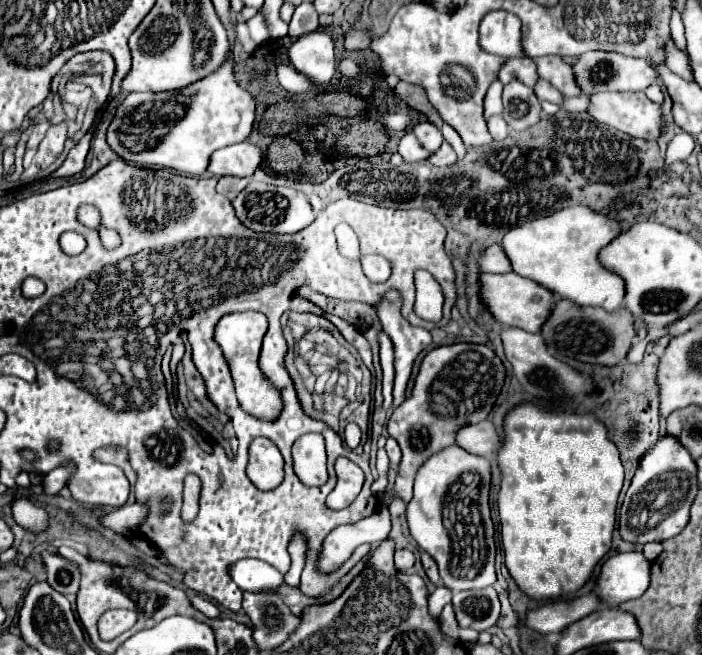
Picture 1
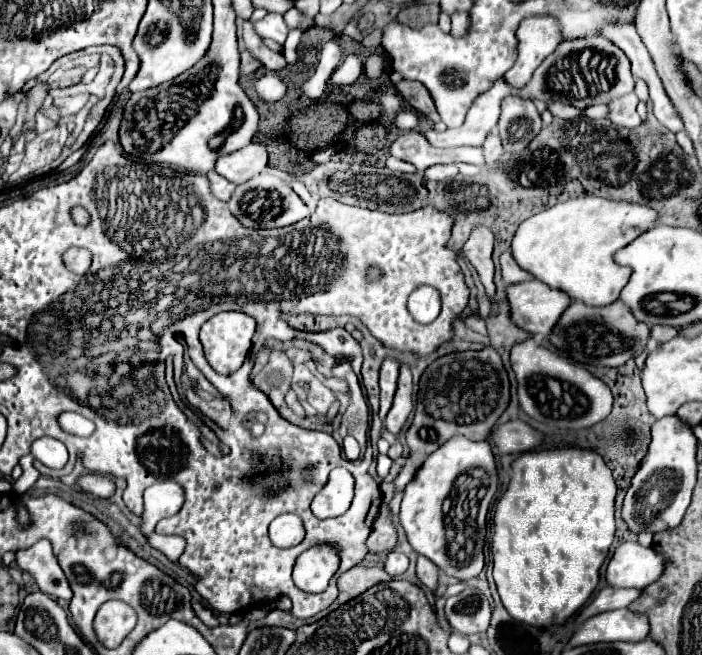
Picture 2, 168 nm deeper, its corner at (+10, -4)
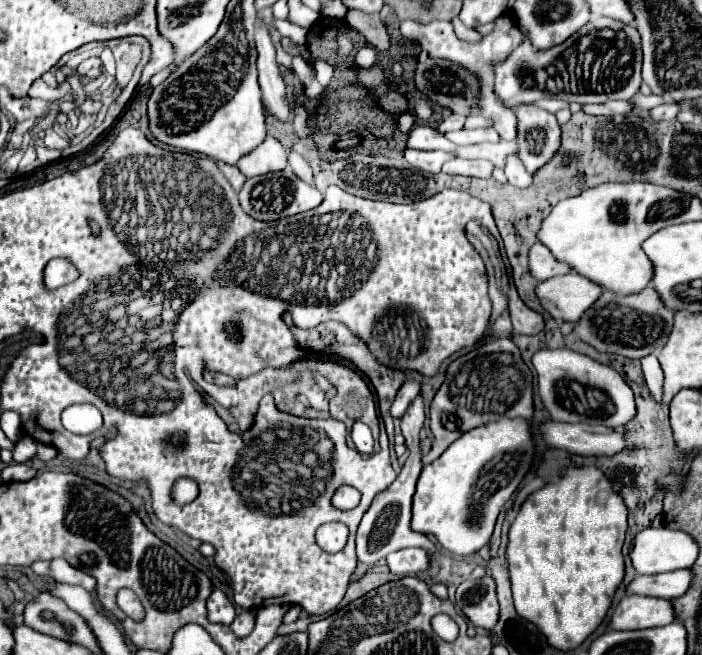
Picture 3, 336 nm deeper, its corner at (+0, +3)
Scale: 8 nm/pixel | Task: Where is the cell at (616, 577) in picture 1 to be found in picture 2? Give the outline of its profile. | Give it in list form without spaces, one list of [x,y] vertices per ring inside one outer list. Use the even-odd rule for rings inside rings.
[[[622,542],[616,548],[606,578],[616,588],[646,588],[654,584],[666,566],[666,558],[652,546],[640,546],[638,542]]]

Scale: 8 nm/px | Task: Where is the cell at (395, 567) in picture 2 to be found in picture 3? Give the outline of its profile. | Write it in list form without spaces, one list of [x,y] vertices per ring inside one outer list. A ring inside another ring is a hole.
[[[400,549],[388,555],[388,567],[396,575],[414,575],[428,567],[428,553],[424,549]]]

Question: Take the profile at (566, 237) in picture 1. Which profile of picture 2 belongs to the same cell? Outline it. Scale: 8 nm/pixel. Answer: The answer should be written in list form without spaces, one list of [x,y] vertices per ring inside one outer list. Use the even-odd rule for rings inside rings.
[[[598,196],[574,198],[524,220],[512,240],[512,254],[534,278],[556,290],[566,290],[572,300],[582,300],[588,306],[606,306],[618,300],[632,274],[632,268],[614,262],[614,254],[656,222],[658,212],[642,204]]]

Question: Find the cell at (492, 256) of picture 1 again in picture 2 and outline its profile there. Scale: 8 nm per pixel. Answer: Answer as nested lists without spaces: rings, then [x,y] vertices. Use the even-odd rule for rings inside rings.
[[[506,250],[502,256],[500,256],[500,266],[502,266],[502,278],[506,284],[518,284],[518,282],[524,282],[524,280],[532,280],[534,276],[526,270],[522,270],[516,262],[514,262],[514,256],[510,250]]]

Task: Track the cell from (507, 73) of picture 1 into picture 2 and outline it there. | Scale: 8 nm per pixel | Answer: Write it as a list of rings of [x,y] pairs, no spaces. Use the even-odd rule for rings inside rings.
[[[552,14],[528,16],[520,22],[516,30],[518,38],[518,60],[516,64],[504,74],[504,78],[512,86],[524,86],[532,72],[540,66],[540,62],[556,50],[562,40],[560,20]]]

